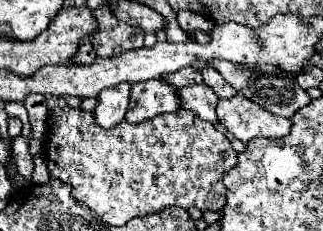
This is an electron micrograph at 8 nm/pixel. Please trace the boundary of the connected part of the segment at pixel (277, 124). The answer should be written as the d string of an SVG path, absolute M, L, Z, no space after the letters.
M241 95L233 99L221 99L217 103L217 119L243 143L249 143L255 137L279 139L291 131L289 119L271 115Z

